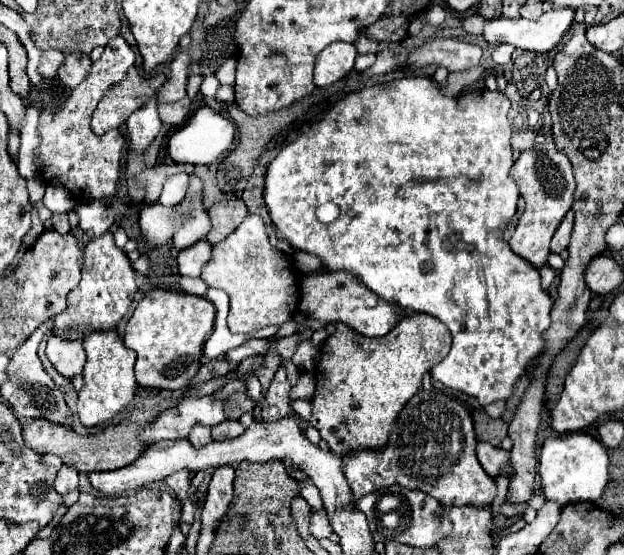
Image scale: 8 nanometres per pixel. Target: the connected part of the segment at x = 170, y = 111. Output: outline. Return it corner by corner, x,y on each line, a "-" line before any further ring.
185,96
177,102
171,102
171,104
159,104
159,118
163,124
169,124
169,126
179,126
183,124
183,120
187,118
189,114
189,106
191,106
191,100

